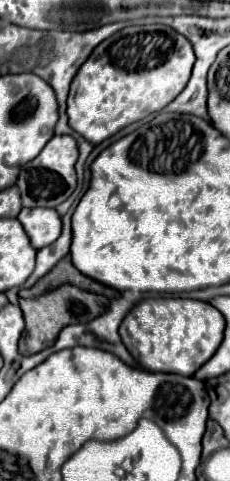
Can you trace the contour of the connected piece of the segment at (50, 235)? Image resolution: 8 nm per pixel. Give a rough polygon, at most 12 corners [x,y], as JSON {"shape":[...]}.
{"shape":[[21,209],[17,219],[35,249],[61,235],[55,209]]}

